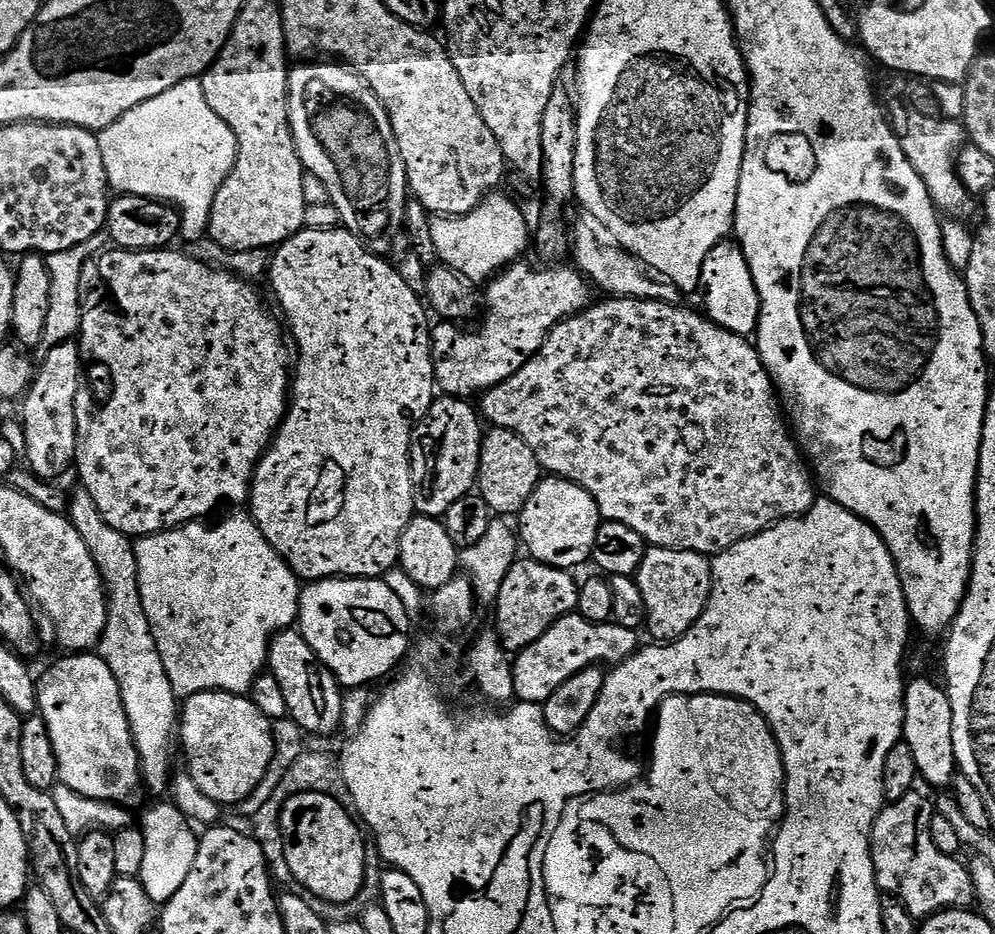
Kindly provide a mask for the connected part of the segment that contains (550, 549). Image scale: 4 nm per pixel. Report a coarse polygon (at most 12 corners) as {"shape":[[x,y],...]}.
{"shape":[[549,475],[518,514],[531,559],[576,570],[602,517],[582,486]]}

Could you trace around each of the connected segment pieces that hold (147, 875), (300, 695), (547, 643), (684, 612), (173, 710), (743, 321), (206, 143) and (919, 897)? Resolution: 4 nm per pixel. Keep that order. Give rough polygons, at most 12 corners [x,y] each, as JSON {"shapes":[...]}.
{"shapes":[[[172,802],[144,816],[138,879],[157,905],[194,866],[198,832]],[[298,630],[277,632],[267,671],[291,720],[328,736],[344,722],[336,675]],[[562,617],[515,657],[516,696],[543,705],[574,674],[615,666],[637,629]],[[649,547],[634,579],[646,628],[682,639],[712,597],[701,552]],[[103,522],[86,539],[108,594],[98,656],[110,666],[154,791],[178,732],[142,606],[136,549]],[[739,243],[714,246],[700,275],[708,319],[748,338],[760,295]],[[193,78],[99,129],[113,193],[207,233],[236,135]],[[931,799],[885,803],[872,827],[881,893],[914,918],[976,899],[934,846]]]}

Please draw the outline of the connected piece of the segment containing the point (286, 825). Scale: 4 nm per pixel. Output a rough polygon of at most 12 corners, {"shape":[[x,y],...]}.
{"shape":[[318,793],[281,810],[286,861],[321,902],[364,888],[353,813]]}

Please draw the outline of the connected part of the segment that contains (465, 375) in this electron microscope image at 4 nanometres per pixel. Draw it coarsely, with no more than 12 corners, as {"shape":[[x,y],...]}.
{"shape":[[517,262],[487,285],[477,332],[431,329],[436,387],[506,382],[589,307],[575,267]]}

